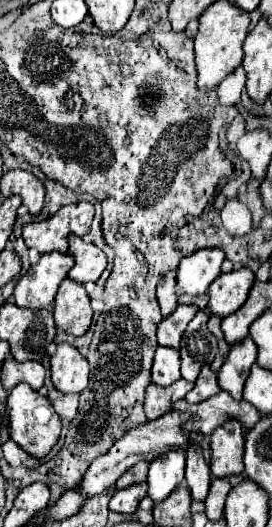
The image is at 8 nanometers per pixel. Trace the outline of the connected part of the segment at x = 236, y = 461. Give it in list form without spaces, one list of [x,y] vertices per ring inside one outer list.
[[[239,421],[221,425],[211,435],[211,473],[213,477],[229,477],[243,473],[245,431]]]

